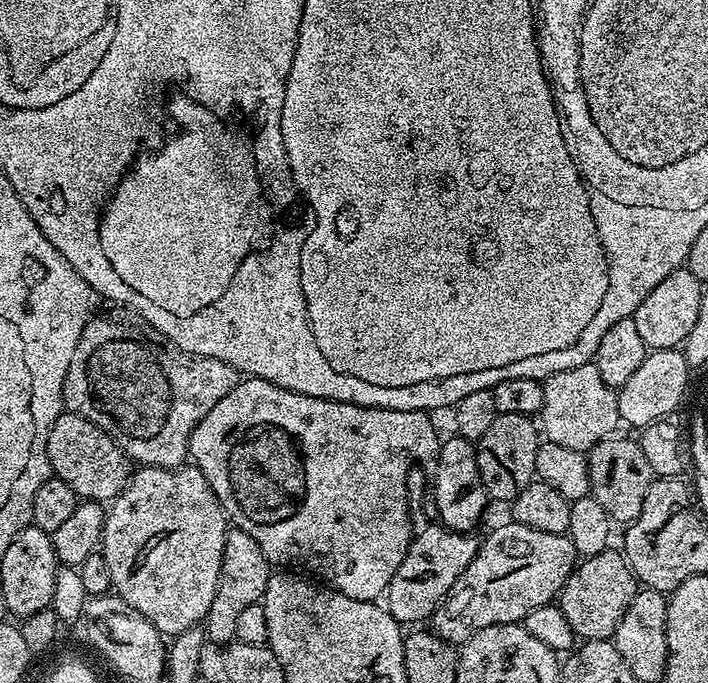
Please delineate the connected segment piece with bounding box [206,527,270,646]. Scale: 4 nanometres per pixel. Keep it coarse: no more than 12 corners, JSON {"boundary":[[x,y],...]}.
{"boundary":[[248,532],[226,538],[207,639],[236,640],[238,614],[261,603],[270,562]]}

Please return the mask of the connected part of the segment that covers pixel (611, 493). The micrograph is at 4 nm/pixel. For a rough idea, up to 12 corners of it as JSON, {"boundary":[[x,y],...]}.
{"boundary":[[637,441],[587,453],[590,495],[631,522],[654,477]]}

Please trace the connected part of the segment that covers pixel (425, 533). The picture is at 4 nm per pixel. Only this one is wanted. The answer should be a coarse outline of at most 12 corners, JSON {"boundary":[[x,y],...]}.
{"boundary":[[433,522],[390,578],[401,626],[431,621],[478,540]]}

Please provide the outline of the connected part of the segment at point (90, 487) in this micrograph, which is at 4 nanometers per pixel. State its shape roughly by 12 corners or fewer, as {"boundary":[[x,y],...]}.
{"boundary":[[71,410],[48,432],[55,479],[111,502],[134,472],[116,438]]}

